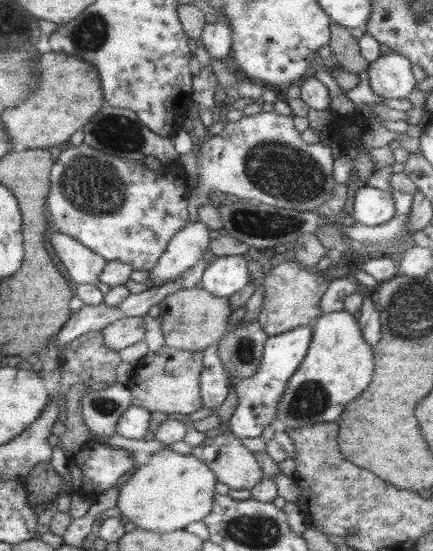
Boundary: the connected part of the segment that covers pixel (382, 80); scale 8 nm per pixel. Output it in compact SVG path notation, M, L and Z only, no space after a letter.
M392 51L380 54L369 63L366 77L374 94L385 99L402 101L415 90L412 63L406 57Z

